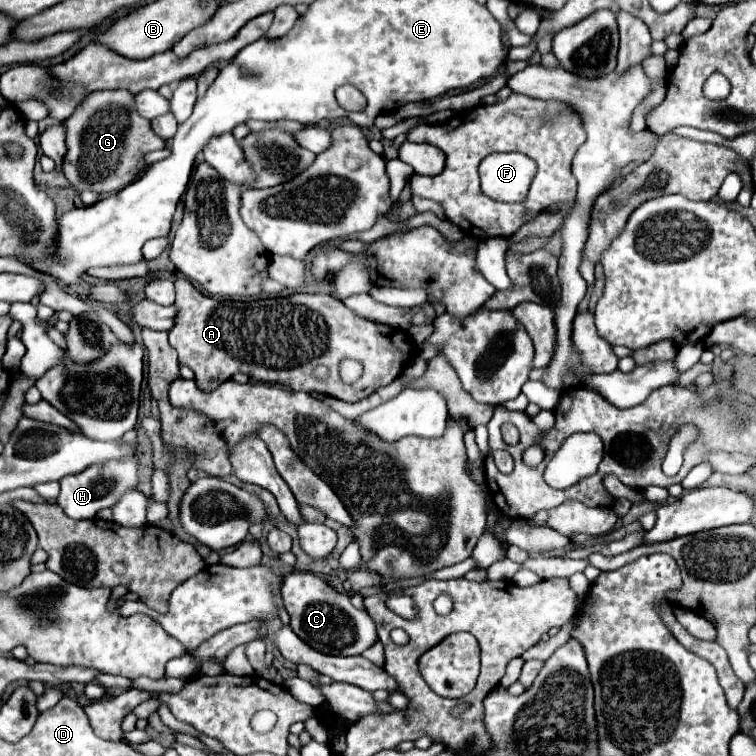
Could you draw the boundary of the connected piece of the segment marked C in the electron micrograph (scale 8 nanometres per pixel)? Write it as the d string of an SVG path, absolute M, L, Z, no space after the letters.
M291 571L285 577L283 605L291 617L291 629L313 649L327 655L361 655L377 641L375 621L367 611L351 605L345 593L337 593L325 579L309 571Z

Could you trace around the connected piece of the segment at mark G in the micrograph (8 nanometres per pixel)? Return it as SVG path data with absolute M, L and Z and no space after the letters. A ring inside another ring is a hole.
M95 91L89 93L85 99L85 105L81 105L81 109L77 109L77 113L73 113L73 117L69 117L65 121L67 127L67 153L65 153L65 161L61 165L63 175L67 177L67 181L71 183L71 187L75 191L95 191L95 193L115 193L121 191L125 185L129 185L143 169L145 169L145 153L147 151L155 151L155 149L163 149L165 141L161 137L157 137L151 129L151 121L143 119L137 109L133 107L133 93L129 91ZM121 115L127 115L127 123L121 125Z

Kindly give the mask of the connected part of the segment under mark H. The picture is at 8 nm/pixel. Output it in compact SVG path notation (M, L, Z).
M131 457L125 461L111 461L105 465L91 465L79 475L63 477L59 483L61 483L61 493L57 497L57 503L63 507L63 511L71 519L93 519L101 509L111 507L121 497L121 493L137 487L139 483L137 461Z

